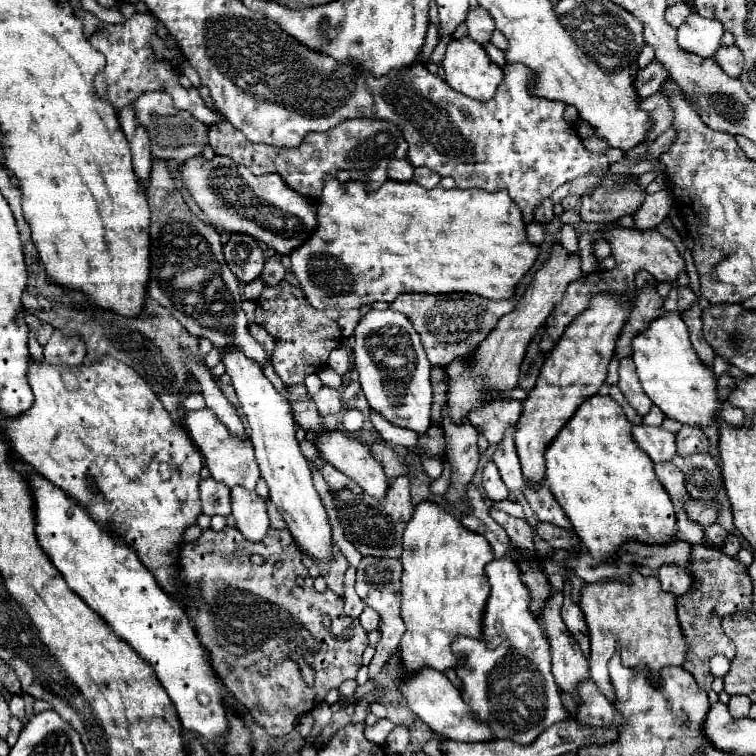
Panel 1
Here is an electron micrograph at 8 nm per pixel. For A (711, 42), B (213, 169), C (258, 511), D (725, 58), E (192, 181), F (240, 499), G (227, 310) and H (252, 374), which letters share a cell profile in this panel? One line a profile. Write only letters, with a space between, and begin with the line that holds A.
A
B E
C F
D
G
H

